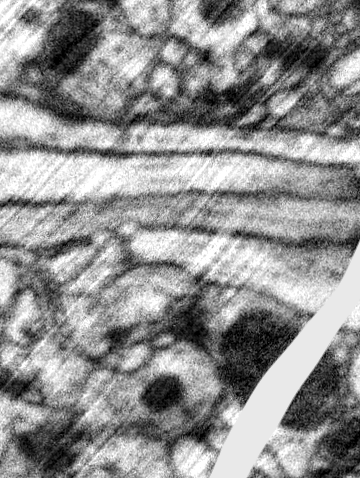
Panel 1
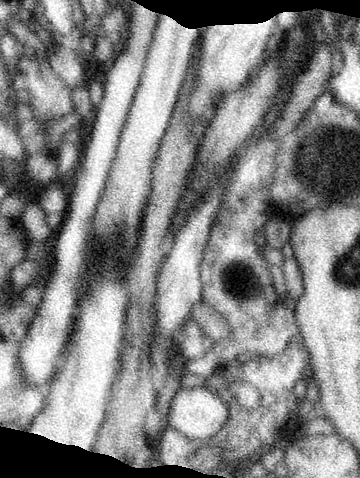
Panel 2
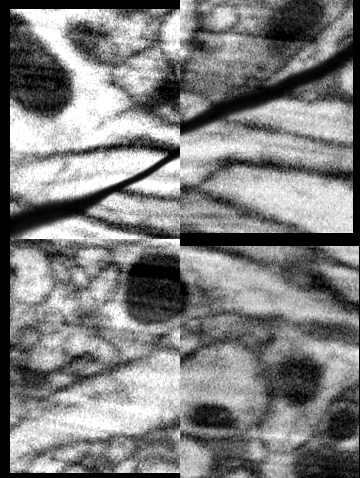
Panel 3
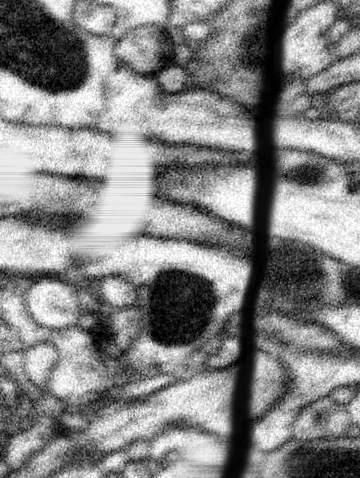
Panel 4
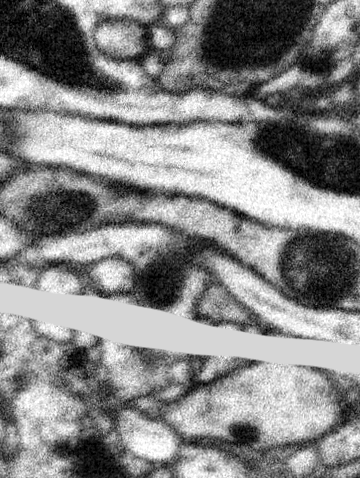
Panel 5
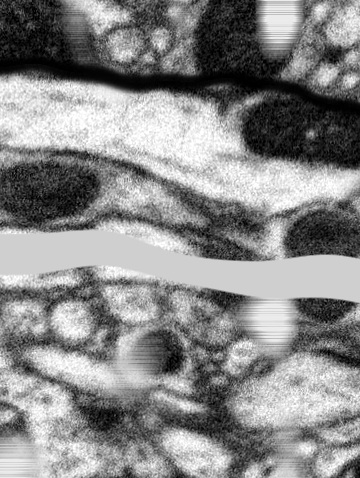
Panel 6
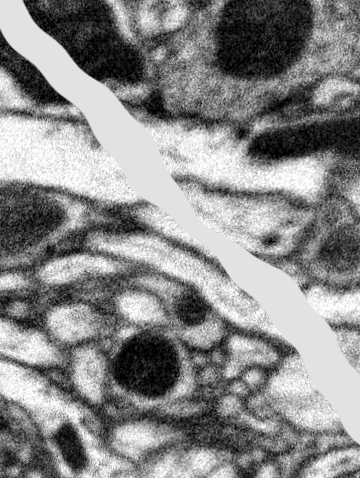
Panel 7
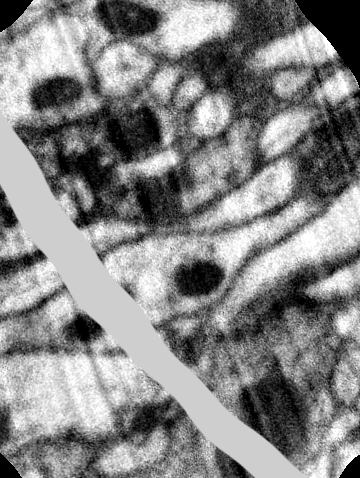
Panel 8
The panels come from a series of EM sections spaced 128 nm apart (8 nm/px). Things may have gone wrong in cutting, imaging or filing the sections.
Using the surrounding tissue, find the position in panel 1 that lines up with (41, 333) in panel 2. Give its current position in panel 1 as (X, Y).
(47, 120)

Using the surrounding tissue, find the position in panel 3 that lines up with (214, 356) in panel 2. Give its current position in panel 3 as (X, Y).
(76, 276)

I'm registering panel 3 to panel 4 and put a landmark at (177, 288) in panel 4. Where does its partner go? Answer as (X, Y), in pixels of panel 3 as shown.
(160, 266)

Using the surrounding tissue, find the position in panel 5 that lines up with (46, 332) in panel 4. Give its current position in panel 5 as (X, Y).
(33, 345)

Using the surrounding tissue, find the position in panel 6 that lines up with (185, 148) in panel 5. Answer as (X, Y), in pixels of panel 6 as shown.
(184, 139)

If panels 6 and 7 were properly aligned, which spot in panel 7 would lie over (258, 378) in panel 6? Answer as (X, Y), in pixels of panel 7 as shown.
(244, 378)

